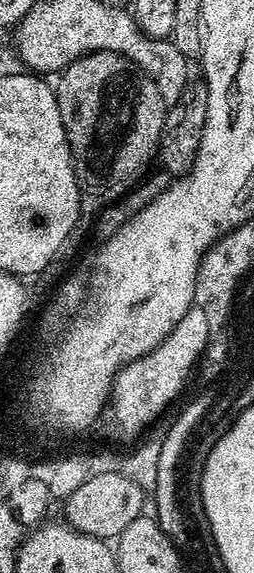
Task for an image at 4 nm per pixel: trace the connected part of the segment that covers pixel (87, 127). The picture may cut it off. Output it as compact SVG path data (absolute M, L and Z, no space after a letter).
M87 53L77 58L54 78L53 88L57 107L61 111L61 123L65 123L65 135L71 148L75 178L80 190L100 203L114 203L134 189L152 168L151 160L159 153L159 140L163 125L167 122L168 104L163 100L157 83L148 73L138 69L120 53Z

